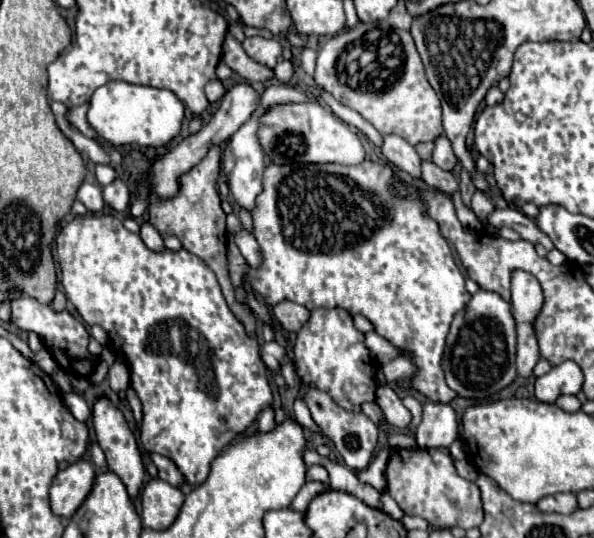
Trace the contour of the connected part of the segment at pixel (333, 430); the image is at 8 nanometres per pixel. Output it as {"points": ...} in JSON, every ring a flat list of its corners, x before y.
{"points":[[310,389,310,393,306,395,306,405,310,409,314,423,320,427,322,435,330,439,336,453,344,459,346,467,350,467,356,473,364,471,372,459,372,453,378,447,376,423,370,417,366,417,362,411,344,411,344,407,340,407,326,391,320,391,320,389]]}

